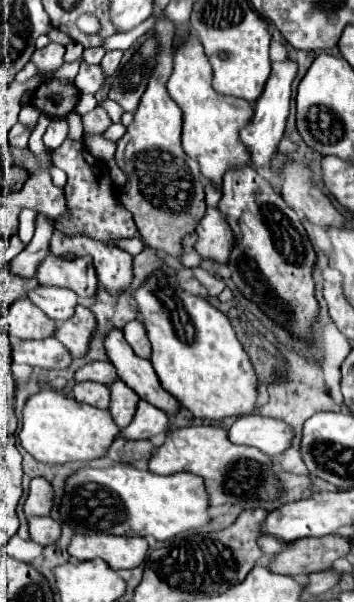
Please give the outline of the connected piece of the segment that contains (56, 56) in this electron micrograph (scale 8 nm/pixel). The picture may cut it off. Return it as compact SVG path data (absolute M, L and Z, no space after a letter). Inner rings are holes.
M49 43L43 49L37 49L31 57L31 61L37 65L37 69L41 71L51 71L63 65L63 55L65 55L65 47L59 43Z

